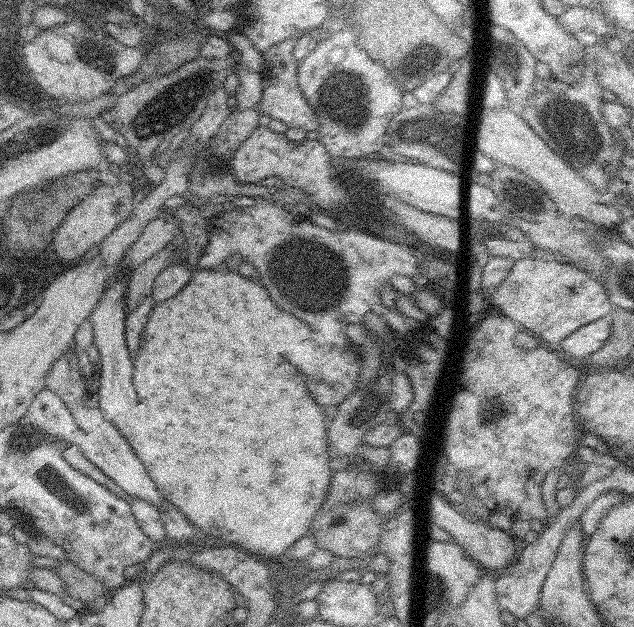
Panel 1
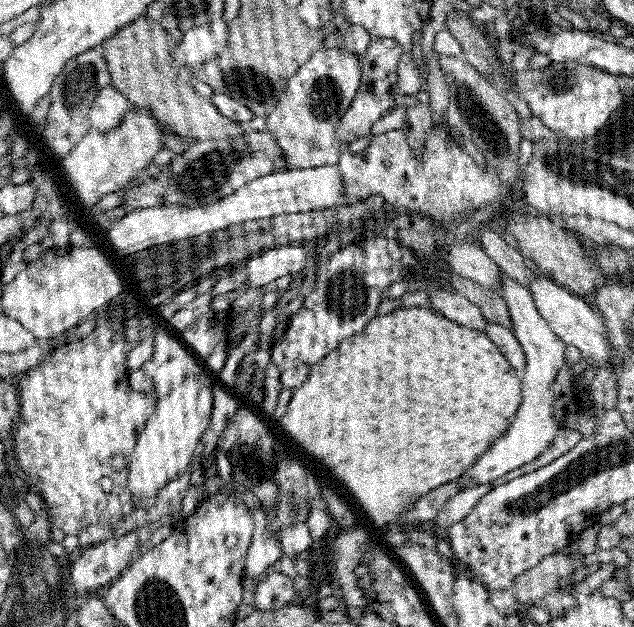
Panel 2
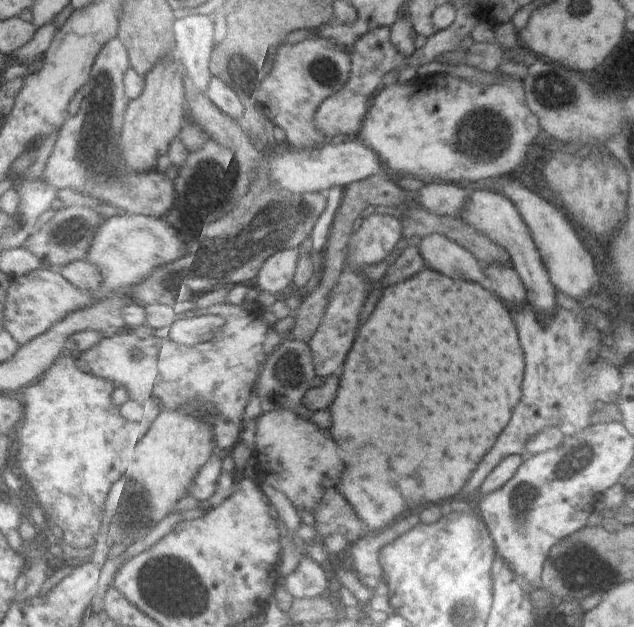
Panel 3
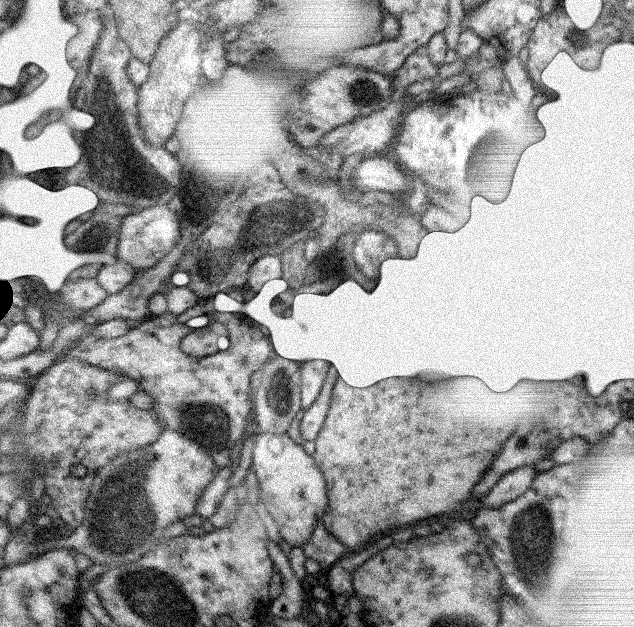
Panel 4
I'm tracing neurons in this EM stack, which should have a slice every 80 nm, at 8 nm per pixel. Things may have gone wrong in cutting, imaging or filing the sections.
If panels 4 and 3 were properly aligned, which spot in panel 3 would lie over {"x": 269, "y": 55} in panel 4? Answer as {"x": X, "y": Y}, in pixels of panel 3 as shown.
{"x": 242, "y": 64}

